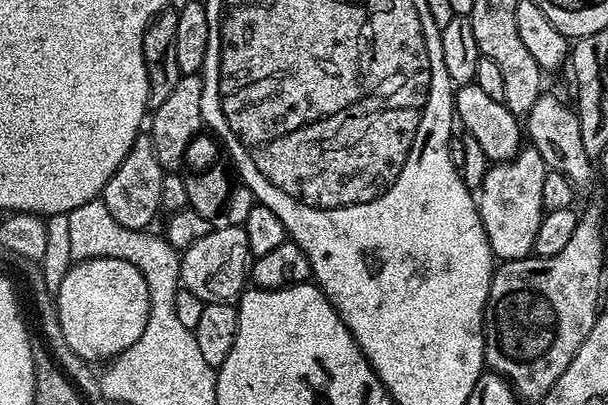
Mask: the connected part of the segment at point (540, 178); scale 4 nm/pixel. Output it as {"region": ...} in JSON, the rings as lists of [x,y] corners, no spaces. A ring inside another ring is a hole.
{"region":[[[530,146],[520,147],[511,160],[501,160],[488,167],[483,184],[477,190],[477,203],[496,261],[520,260],[534,253],[537,229],[545,211],[541,186],[548,171],[545,158]]]}

